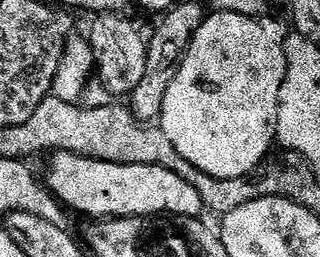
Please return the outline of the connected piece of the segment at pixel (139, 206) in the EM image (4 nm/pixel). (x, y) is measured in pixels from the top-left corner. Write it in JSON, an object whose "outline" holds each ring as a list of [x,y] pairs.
{"outline":[[[56,152],[50,157],[51,160],[47,164],[47,180],[45,178],[45,187],[55,196],[62,204],[63,208],[70,210],[72,213],[80,212],[83,216],[91,216],[87,218],[118,218],[120,216],[154,216],[162,217],[166,214],[168,217],[190,216],[199,218],[204,215],[205,209],[201,202],[201,194],[197,194],[197,190],[193,190],[193,186],[189,186],[189,182],[185,182],[185,178],[177,178],[177,174],[173,174],[173,170],[165,170],[159,164],[114,164],[113,162],[101,162],[93,158],[85,158],[77,154],[69,154],[68,152]]]}

